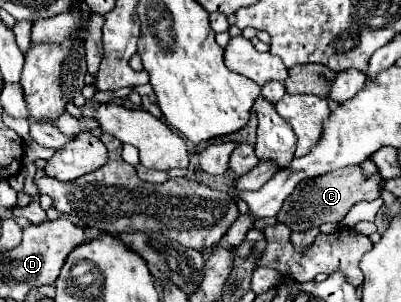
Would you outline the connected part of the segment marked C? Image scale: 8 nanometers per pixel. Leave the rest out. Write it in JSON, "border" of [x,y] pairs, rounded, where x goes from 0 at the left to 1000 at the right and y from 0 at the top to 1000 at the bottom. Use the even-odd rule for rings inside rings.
{"border":[[[900,546],[860,553],[850,566],[830,566],[791,593],[766,593],[761,606],[746,606],[736,632],[711,659],[701,699],[691,705],[691,732],[716,745],[726,765],[761,765],[771,752],[796,752],[800,738],[845,738],[885,672],[940,659],[950,646],[945,606],[950,579],[940,573],[910,593]]]}

